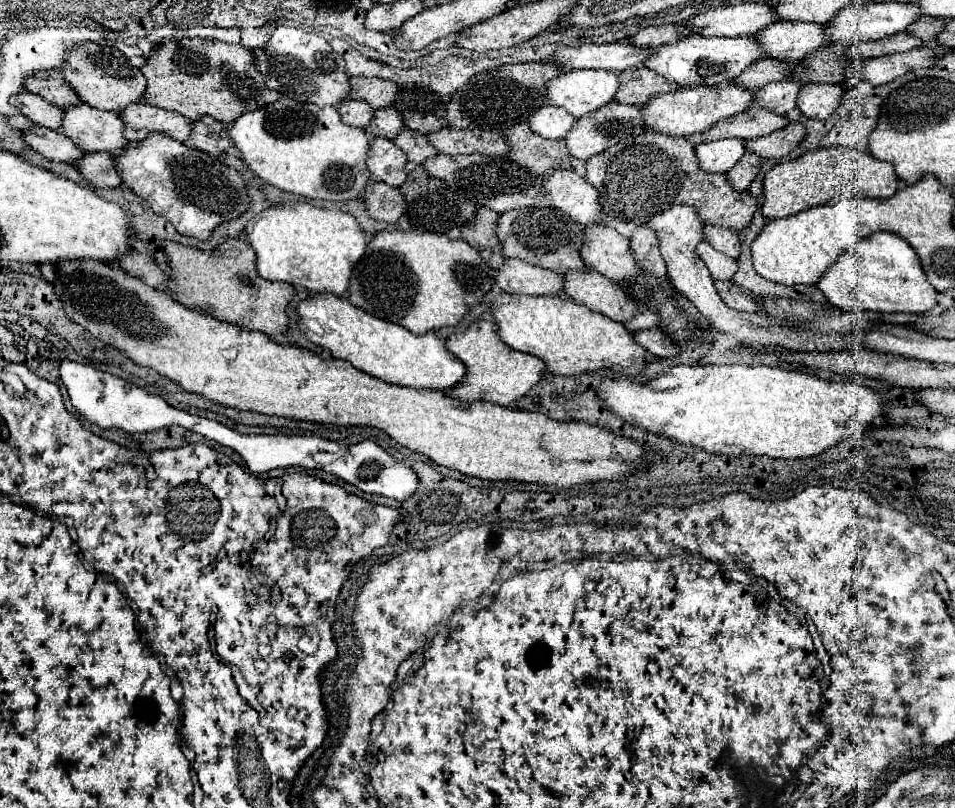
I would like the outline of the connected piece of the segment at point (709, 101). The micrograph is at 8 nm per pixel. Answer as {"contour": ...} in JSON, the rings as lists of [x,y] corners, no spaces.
{"contour":[[[727,83],[721,87],[693,87],[693,89],[679,89],[673,93],[661,93],[653,101],[649,101],[643,107],[643,117],[649,127],[655,131],[661,131],[665,135],[681,135],[689,137],[693,133],[709,131],[715,123],[739,115],[753,103],[753,93],[749,89],[743,89],[735,83]]]}

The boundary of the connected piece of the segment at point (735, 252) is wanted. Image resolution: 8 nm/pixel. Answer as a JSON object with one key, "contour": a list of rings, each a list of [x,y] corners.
{"contour":[[[705,225],[705,239],[721,253],[737,259],[741,253],[741,239],[739,231],[733,229],[723,229],[715,225]]]}

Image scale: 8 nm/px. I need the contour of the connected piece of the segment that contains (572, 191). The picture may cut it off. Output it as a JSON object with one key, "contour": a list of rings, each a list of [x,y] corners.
{"contour":[[[557,169],[543,183],[547,197],[557,209],[567,213],[573,221],[581,225],[597,225],[601,219],[599,195],[593,185],[589,185],[575,171]]]}

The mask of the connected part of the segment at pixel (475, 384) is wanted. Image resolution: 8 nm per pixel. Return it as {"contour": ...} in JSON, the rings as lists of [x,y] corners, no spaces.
{"contour":[[[479,319],[467,331],[453,333],[447,339],[447,349],[457,355],[465,367],[467,375],[449,395],[461,401],[489,401],[509,407],[517,399],[525,397],[533,385],[539,383],[545,373],[545,363],[539,357],[511,349],[497,335],[497,323],[493,319]]]}

